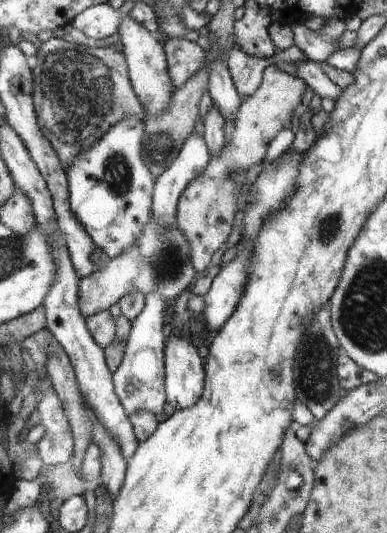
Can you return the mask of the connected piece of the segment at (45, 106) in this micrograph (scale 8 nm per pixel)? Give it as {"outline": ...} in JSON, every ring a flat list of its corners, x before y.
{"outline":[[50,40,39,45,31,64,36,121,64,169,82,151,92,149,116,123,128,117,146,118,146,109,131,84,124,53,114,45,97,48]]}

